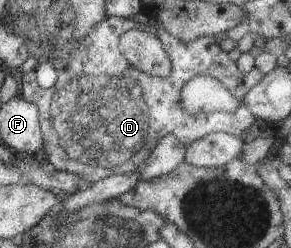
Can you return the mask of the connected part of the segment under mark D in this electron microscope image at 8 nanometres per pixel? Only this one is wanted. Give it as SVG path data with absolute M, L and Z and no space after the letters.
M106 16L93 27L93 30L89 31L89 34L78 41L77 49L73 50L68 56L39 61L37 67L30 69L25 75L20 75L22 97L38 106L42 139L44 140L42 147L44 153L46 153L45 164L54 170L75 173L84 179L86 184L98 181L110 174L126 173L136 170L138 166L143 166L153 147L166 134L177 136L186 146L212 132L224 132L238 138L242 131L248 129L256 118L244 103L241 103L232 112L200 112L194 115L186 113L181 106L179 99L182 86L198 74L228 83L231 94L240 101L244 99L249 89L262 79L263 74L255 66L248 73L240 72L236 68L236 64L228 58L227 53L220 48L218 44L221 40L220 37L202 36L184 43L166 33L166 30L148 27L146 31L150 31L150 34L156 33L162 43L174 43L176 45L176 65L172 65L172 71L162 79L158 76L149 76L144 72L139 72L126 61L119 50L119 35L130 30L130 25L138 25L138 22L129 18Z

